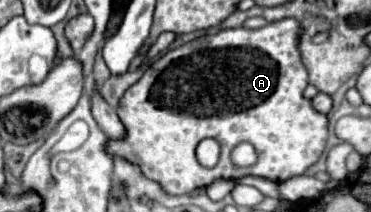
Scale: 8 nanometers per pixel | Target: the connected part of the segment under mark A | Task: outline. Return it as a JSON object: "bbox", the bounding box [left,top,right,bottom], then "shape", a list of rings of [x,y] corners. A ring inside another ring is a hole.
{"bbox":[108,18,328,196],"shape":[[[294,18],[270,22],[262,28],[226,28],[214,36],[196,38],[176,50],[168,50],[156,62],[152,62],[142,78],[130,86],[116,108],[120,122],[126,128],[126,136],[108,138],[110,154],[128,160],[138,166],[148,180],[154,180],[170,196],[190,194],[198,188],[210,186],[214,180],[238,180],[242,176],[262,176],[274,182],[288,180],[304,174],[324,152],[328,138],[328,120],[316,112],[302,96],[308,86],[308,74],[302,66],[298,52],[300,24]],[[202,138],[216,138],[222,152],[214,168],[204,168],[194,156],[194,148]],[[242,142],[250,142],[258,154],[256,164],[240,168],[234,164],[232,174],[232,148]]]}

